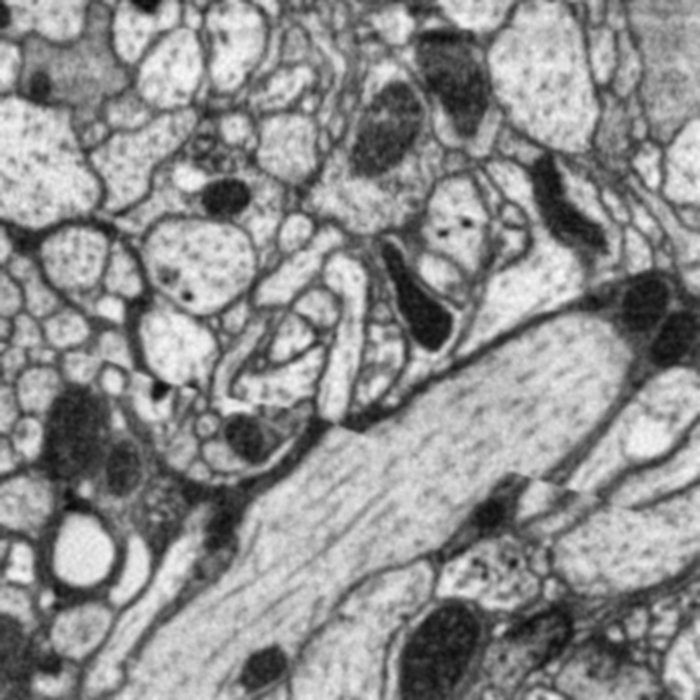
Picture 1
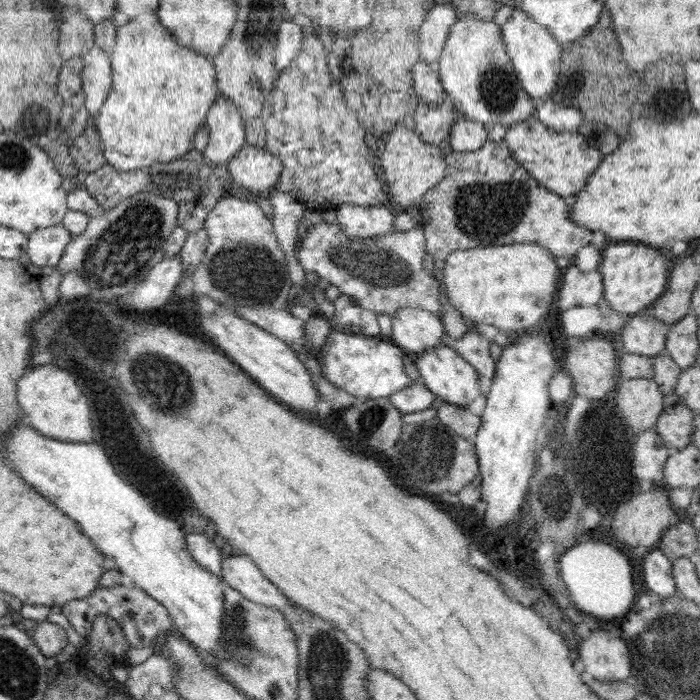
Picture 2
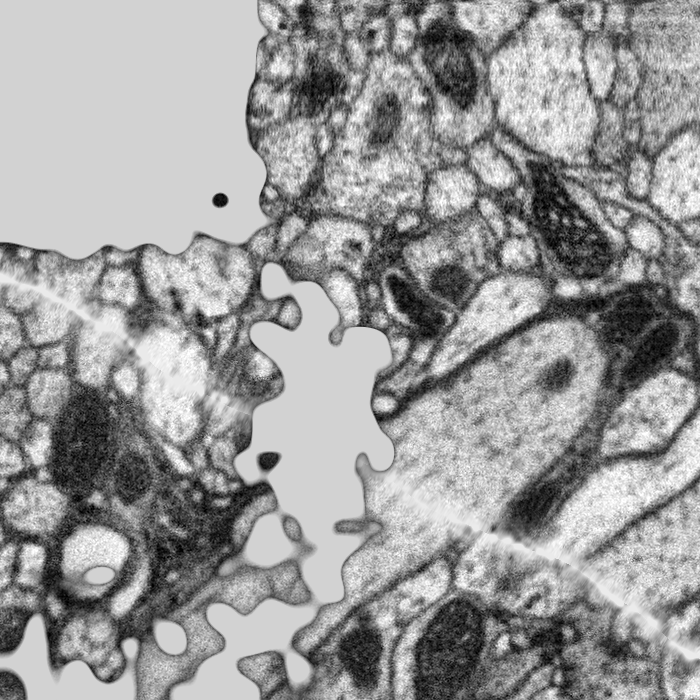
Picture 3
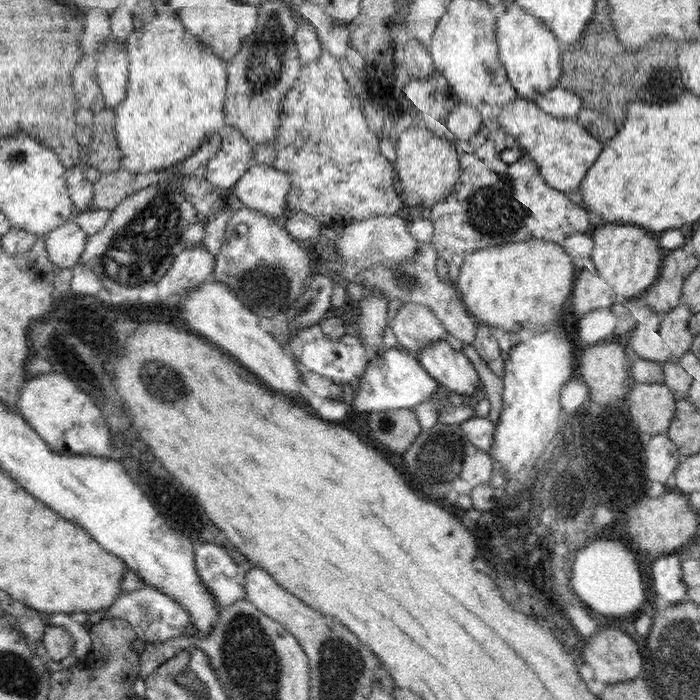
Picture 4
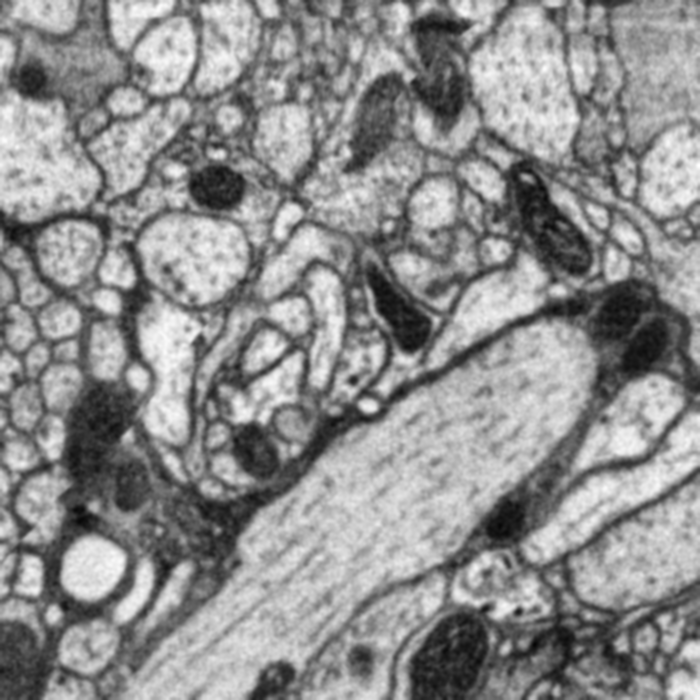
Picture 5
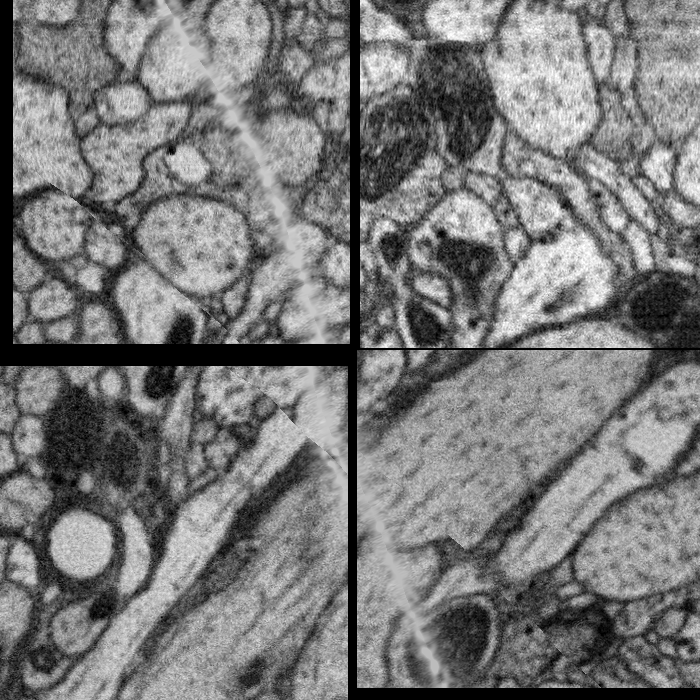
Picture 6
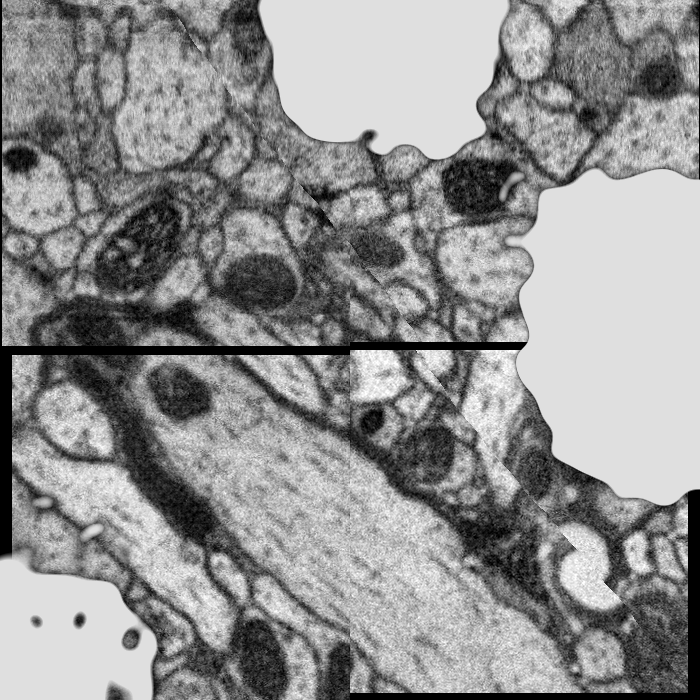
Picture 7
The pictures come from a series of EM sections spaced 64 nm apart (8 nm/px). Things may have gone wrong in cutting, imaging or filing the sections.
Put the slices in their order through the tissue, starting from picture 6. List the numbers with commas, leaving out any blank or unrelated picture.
6, 1, 5, 3, 4, 7, 2

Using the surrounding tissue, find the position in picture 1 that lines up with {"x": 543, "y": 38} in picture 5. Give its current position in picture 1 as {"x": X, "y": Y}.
{"x": 565, "y": 33}

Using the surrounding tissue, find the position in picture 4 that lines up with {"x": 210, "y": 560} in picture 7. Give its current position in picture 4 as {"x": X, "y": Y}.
{"x": 198, "y": 553}

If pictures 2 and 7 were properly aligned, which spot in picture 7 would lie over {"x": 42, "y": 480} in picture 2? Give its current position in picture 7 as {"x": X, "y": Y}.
{"x": 63, "y": 496}

